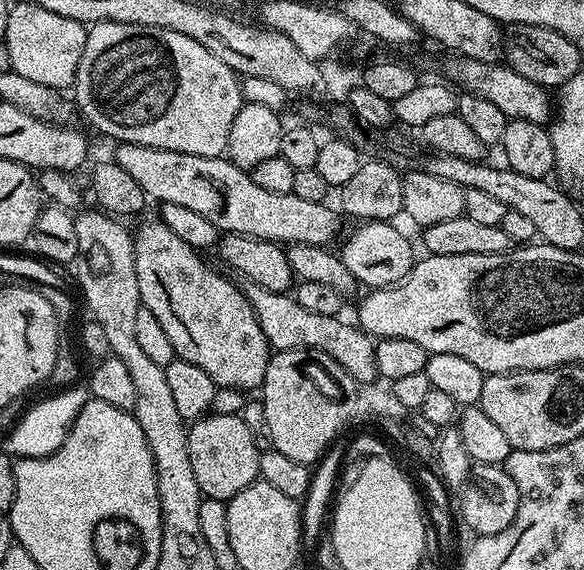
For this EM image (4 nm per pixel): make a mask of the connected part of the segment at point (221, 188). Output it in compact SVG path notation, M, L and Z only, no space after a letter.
M125 143L117 148L112 153L113 160L124 167L124 171L128 171L136 183L140 183L147 198L154 200L155 197L158 203L181 203L204 215L204 219L208 219L208 223L215 225L222 233L268 239L286 247L300 243L326 247L338 233L339 214L334 214L329 204L311 203L308 199L299 199L294 193L275 195L272 191L263 191L256 187L247 170L225 156L201 157L160 147Z

